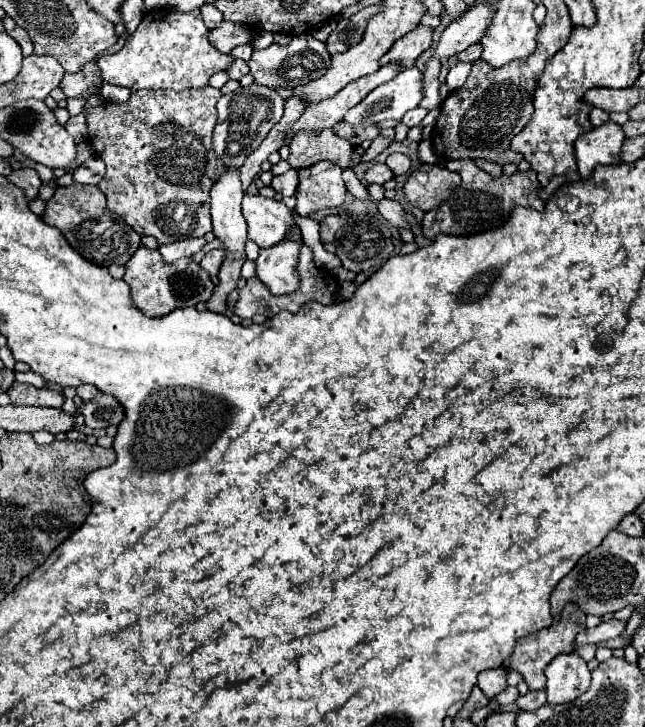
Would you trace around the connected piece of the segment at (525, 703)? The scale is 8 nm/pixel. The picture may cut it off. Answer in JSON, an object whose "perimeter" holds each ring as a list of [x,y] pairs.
{"perimeter":[[[528,691],[524,697],[516,701],[520,711],[536,711],[546,703],[546,693],[544,691]]]}

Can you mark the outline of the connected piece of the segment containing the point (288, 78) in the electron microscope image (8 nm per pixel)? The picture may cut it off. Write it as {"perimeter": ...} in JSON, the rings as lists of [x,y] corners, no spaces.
{"perimeter":[[[302,33],[292,37],[292,41],[286,47],[280,45],[270,45],[268,49],[254,51],[252,59],[248,63],[250,73],[258,85],[266,87],[296,87],[308,81],[314,81],[322,77],[328,69],[330,63],[330,53],[326,51],[326,43],[314,39],[310,33]]]}

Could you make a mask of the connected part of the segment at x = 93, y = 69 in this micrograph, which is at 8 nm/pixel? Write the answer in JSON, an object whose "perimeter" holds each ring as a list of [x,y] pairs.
{"perimeter":[[[90,61],[78,73],[66,73],[62,83],[60,83],[60,89],[64,91],[64,95],[68,99],[76,99],[76,97],[78,99],[88,99],[90,89],[99,86],[101,81],[96,61]]]}

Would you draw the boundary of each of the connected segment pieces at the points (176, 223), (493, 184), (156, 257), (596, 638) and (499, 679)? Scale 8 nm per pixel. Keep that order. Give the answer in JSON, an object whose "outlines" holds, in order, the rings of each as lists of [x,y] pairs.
{"outlines":[[[[210,85],[200,87],[200,89],[186,89],[182,93],[176,91],[152,91],[152,89],[140,89],[134,91],[130,95],[130,99],[126,103],[100,103],[96,107],[86,107],[84,109],[84,117],[86,117],[86,125],[88,125],[88,139],[92,143],[92,147],[96,149],[96,155],[106,163],[106,175],[100,181],[100,191],[106,195],[108,199],[108,209],[116,215],[120,215],[138,235],[150,235],[158,241],[158,245],[162,243],[174,243],[178,239],[186,239],[186,237],[204,237],[208,231],[212,231],[212,223],[210,223],[210,187],[214,185],[214,181],[226,171],[226,167],[222,165],[222,161],[218,161],[216,153],[212,151],[212,129],[216,123],[216,103],[222,97],[220,89],[214,89]]],[[[458,159],[458,161],[448,161],[446,169],[460,173],[462,183],[452,191],[452,195],[438,207],[434,207],[430,213],[424,215],[422,223],[424,225],[424,237],[434,239],[440,233],[446,235],[476,235],[484,233],[496,227],[502,227],[514,207],[534,207],[536,211],[544,209],[544,201],[538,197],[540,183],[536,179],[536,173],[530,169],[526,173],[516,171],[514,175],[502,175],[502,177],[490,177],[484,173],[472,159]]],[[[140,247],[126,263],[124,281],[132,287],[132,303],[146,317],[160,317],[178,307],[194,307],[196,303],[206,303],[214,289],[210,275],[202,271],[198,263],[190,259],[178,259],[176,263],[166,265],[162,263],[162,255],[158,251],[150,251],[146,247]]],[[[610,619],[610,621],[600,623],[600,625],[594,627],[594,629],[584,629],[582,633],[576,635],[576,645],[574,645],[574,649],[582,647],[582,645],[588,645],[588,643],[600,643],[600,641],[606,641],[606,639],[620,637],[620,633],[624,631],[624,627],[626,627],[624,621]]],[[[488,669],[478,675],[478,687],[488,699],[494,699],[500,691],[506,689],[506,669]]]]}

